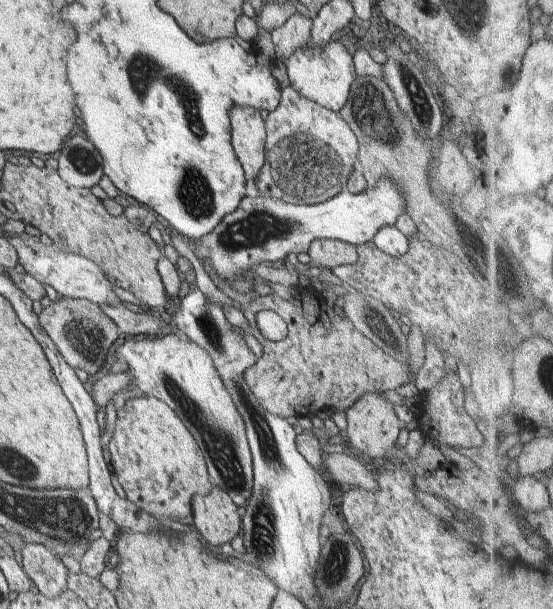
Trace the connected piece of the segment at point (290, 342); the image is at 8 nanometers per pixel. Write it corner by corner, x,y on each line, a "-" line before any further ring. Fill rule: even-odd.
299,285
288,288
291,293
290,300
285,300
271,292
271,294
253,298
251,303
245,304
239,309
249,325
246,329
244,327
240,327
240,329
251,333
263,347
263,353
253,353
257,360
245,371
244,379
250,391
265,410
282,418
298,416
312,418
322,409
346,412
366,392
372,392
377,388
394,391
403,383
408,383
411,379
408,365
398,363
392,356
378,348
369,338
354,328
349,317
336,315
334,307
330,304
330,295
315,291
309,292
-
263,310
272,310
284,317
288,332
282,341
270,341
259,333
256,315

